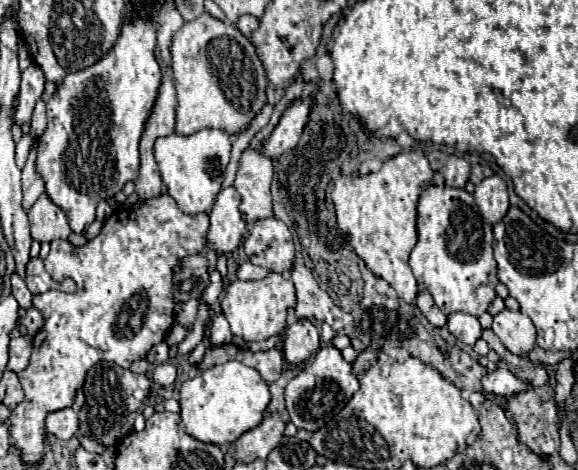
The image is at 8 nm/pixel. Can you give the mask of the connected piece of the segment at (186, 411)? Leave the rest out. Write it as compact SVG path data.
M226 362L212 366L202 374L186 380L180 388L180 408L186 432L208 444L232 444L250 428L256 428L270 402L268 384L260 374L242 362Z

